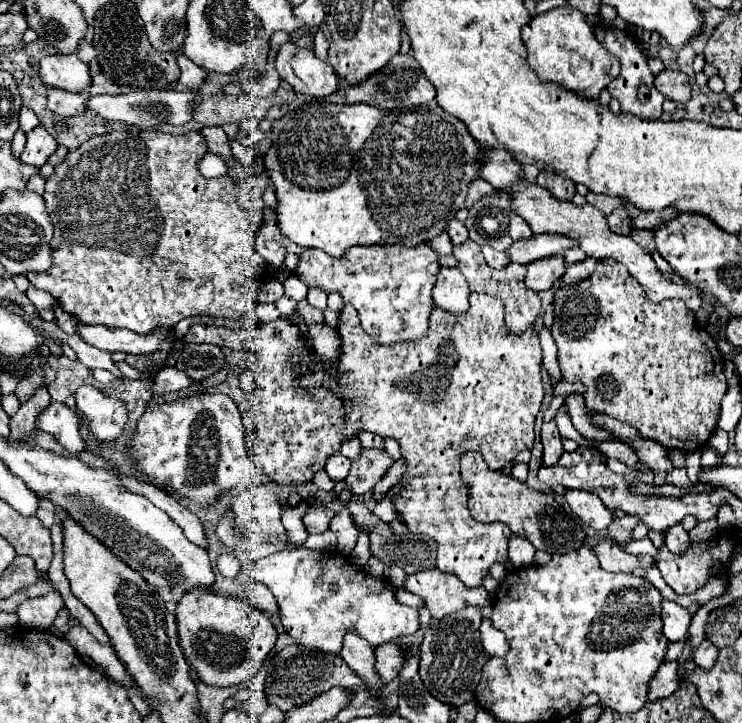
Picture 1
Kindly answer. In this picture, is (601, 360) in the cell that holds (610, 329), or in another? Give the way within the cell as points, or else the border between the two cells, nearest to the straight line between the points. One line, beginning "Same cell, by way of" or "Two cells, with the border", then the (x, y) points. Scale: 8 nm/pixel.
Same cell, by way of (604, 343)

